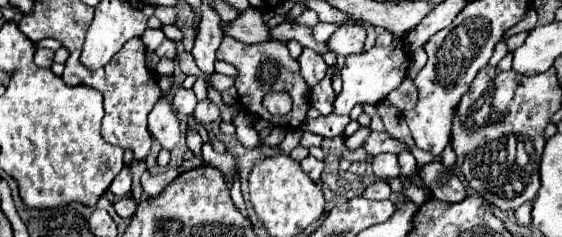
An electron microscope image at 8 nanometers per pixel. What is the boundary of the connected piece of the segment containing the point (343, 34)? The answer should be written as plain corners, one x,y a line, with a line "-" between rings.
339,26
339,30
329,38
327,46
341,56
361,54
365,42
365,28
361,26

